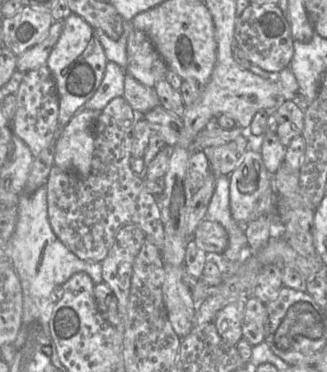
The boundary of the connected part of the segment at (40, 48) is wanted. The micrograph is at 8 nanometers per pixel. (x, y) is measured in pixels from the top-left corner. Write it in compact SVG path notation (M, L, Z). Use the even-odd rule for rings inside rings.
M53 20L47 36L17 57L16 68L28 72L45 65L63 29L63 21Z

